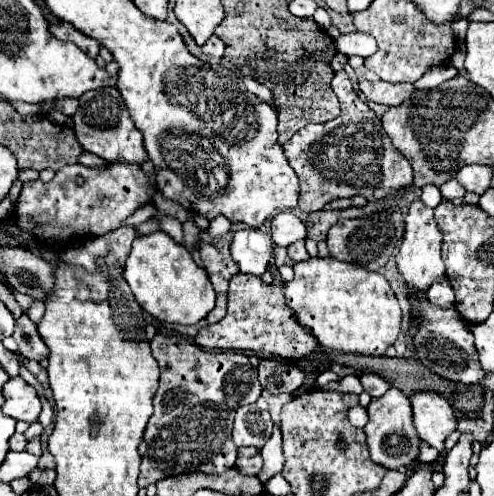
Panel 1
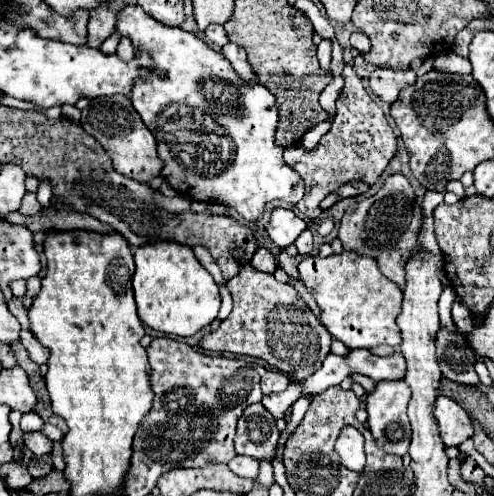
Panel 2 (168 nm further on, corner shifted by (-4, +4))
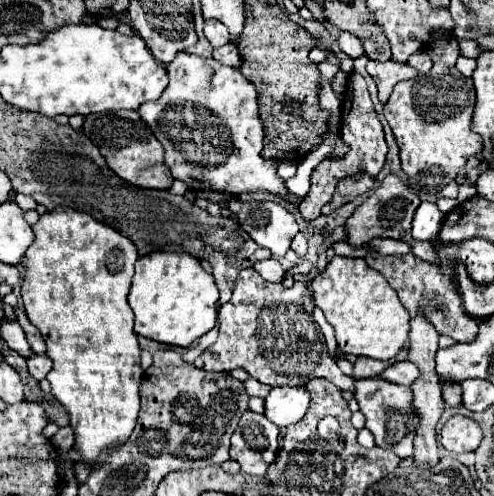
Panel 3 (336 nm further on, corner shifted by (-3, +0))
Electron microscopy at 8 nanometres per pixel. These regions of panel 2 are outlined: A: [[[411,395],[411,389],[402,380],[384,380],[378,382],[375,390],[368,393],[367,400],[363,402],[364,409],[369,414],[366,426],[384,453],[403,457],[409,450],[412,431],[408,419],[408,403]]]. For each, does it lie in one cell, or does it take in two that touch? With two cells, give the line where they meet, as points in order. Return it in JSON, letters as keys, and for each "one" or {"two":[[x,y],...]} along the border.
{"A":"one"}

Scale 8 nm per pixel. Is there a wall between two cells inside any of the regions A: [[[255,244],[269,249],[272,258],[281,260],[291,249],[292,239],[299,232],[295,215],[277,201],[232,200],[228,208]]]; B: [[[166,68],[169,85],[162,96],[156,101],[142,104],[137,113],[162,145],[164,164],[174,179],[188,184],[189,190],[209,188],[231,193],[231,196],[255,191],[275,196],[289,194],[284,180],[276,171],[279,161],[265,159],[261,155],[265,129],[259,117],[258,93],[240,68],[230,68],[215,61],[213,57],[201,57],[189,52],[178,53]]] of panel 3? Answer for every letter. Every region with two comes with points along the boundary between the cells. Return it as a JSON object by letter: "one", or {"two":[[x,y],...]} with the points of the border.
{"A":"one","B":"one"}

